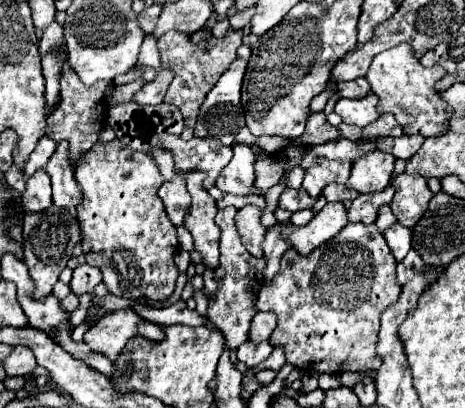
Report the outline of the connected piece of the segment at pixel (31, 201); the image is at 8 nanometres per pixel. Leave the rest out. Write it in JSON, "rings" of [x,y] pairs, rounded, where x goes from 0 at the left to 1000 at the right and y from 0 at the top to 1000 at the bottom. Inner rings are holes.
{"rings":[[[86,412],[56,441],[56,466],[47,475],[47,510],[52,520],[86,520],[112,500],[112,466],[108,436]]]}

